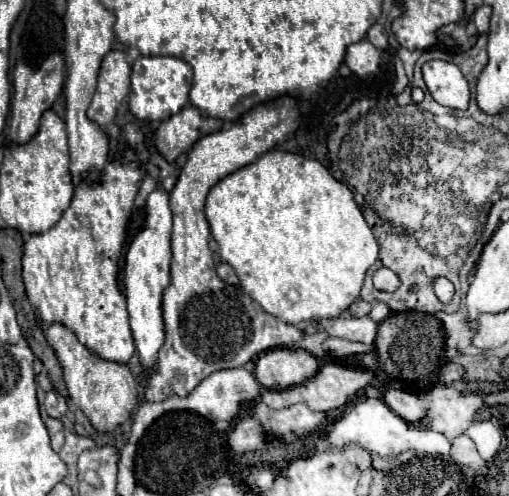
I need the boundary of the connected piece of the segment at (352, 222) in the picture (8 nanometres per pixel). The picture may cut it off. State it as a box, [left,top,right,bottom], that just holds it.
[205,150,377,324]

